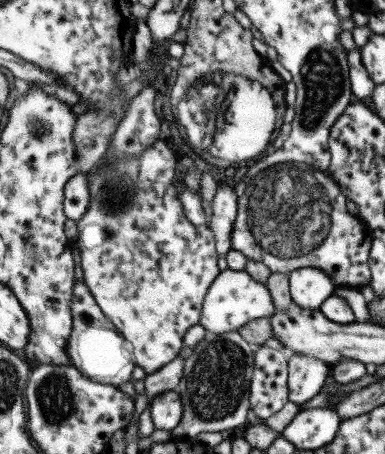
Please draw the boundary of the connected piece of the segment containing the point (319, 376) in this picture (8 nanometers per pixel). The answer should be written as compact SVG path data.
M301 353L288 355L287 386L289 400L292 403L306 403L316 397L331 373L331 365L326 365L317 357L308 357Z

